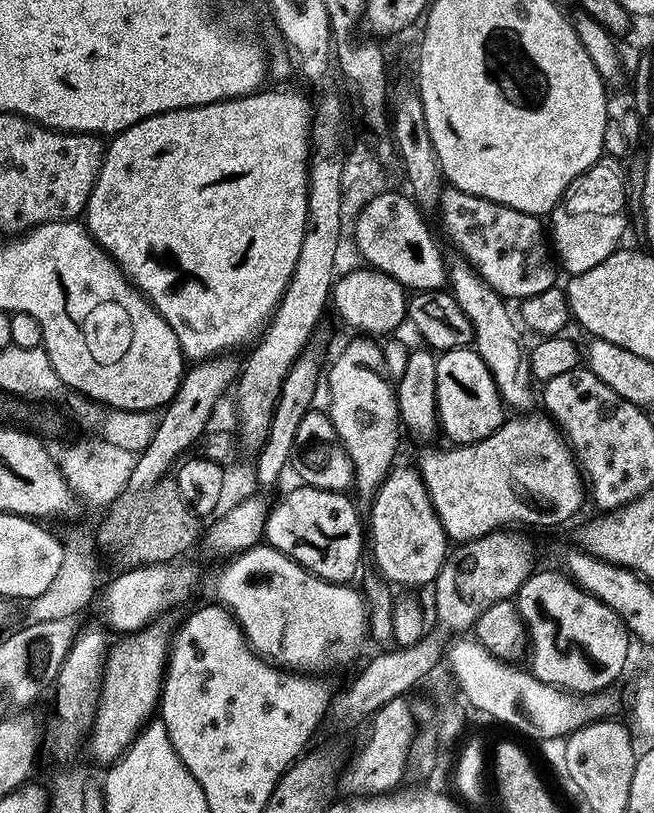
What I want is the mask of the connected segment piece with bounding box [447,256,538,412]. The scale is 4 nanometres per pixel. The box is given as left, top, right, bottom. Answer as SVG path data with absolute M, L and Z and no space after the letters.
M454 256L447 263L447 283L449 289L463 310L471 320L473 345L476 352L487 364L495 379L496 389L499 390L501 401L516 409L516 412L529 412L535 409L538 398L531 389L534 380L531 375L531 361L526 355L526 346L522 344L521 329L513 322L506 308L507 303L480 275L473 270L468 260L461 256Z

